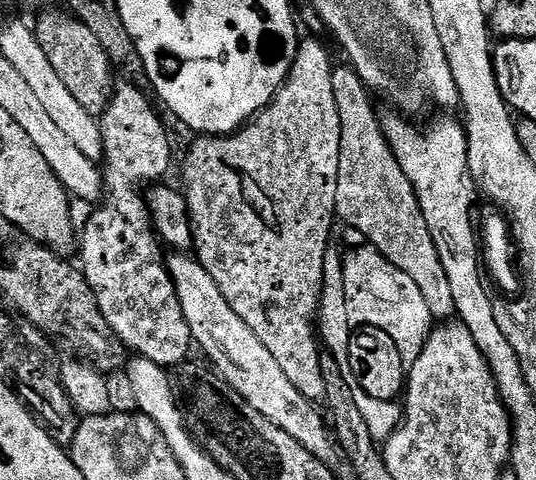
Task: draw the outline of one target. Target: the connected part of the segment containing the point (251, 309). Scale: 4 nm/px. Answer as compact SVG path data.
M304 37L299 44L299 50L295 53L295 59L287 79L277 93L275 99L260 110L254 118L239 127L234 134L222 136L199 136L196 142L187 150L183 158L183 185L181 191L187 200L188 216L191 222L191 230L194 234L193 250L197 255L197 261L203 265L205 272L217 280L217 288L221 288L221 296L229 300L229 308L253 328L253 336L269 348L273 360L281 367L281 372L313 404L324 401L325 383L321 378L319 357L321 355L321 343L317 337L317 315L319 312L319 295L322 284L322 270L325 267L324 258L326 248L332 241L331 221L336 221L335 201L337 200L337 168L339 167L339 153L341 152L341 116L337 112L337 100L333 100L333 61L331 54L315 38Z

